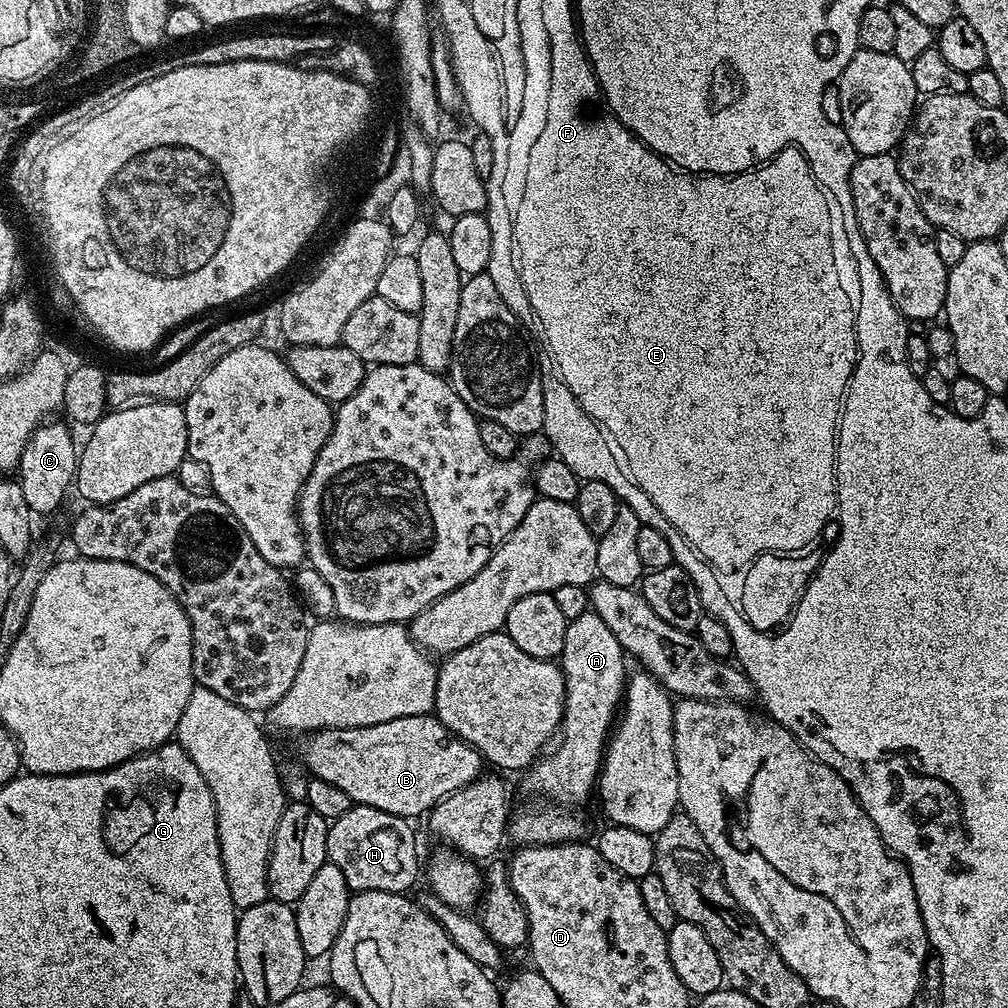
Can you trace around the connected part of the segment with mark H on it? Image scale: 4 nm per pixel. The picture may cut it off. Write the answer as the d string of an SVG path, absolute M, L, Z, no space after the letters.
M353 804L346 814L328 825L326 850L327 863L342 870L349 889L353 893L382 890L383 892L409 891L408 887L422 872L422 856L416 853L416 832L402 816L386 814L374 806Z

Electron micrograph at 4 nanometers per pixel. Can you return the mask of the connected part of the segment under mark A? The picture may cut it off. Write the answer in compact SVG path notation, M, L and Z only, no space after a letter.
M590 610L582 614L582 618L568 621L566 638L558 657L560 669L564 671L564 716L558 729L560 745L541 755L527 769L525 776L528 777L524 780L524 788L530 795L559 806L545 808L540 804L517 816L515 813L510 820L510 836L517 840L517 845L566 844L583 837L580 836L584 832L583 818L575 816L568 808L586 803L588 795L591 792L593 795L597 787L604 749L622 708L626 687L624 660L626 653L623 646L614 634L610 634L606 622L602 622L596 612Z

